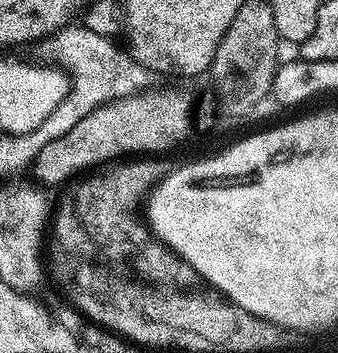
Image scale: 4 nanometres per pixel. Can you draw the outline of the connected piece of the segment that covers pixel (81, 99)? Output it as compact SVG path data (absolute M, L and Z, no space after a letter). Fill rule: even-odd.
M71 24L47 35L38 43L38 55L43 61L65 70L71 77L71 95L63 103L74 108L74 116L83 118L95 106L112 100L110 90L110 48L117 44L111 37L92 32L83 24ZM108 82L108 94L106 94Z

